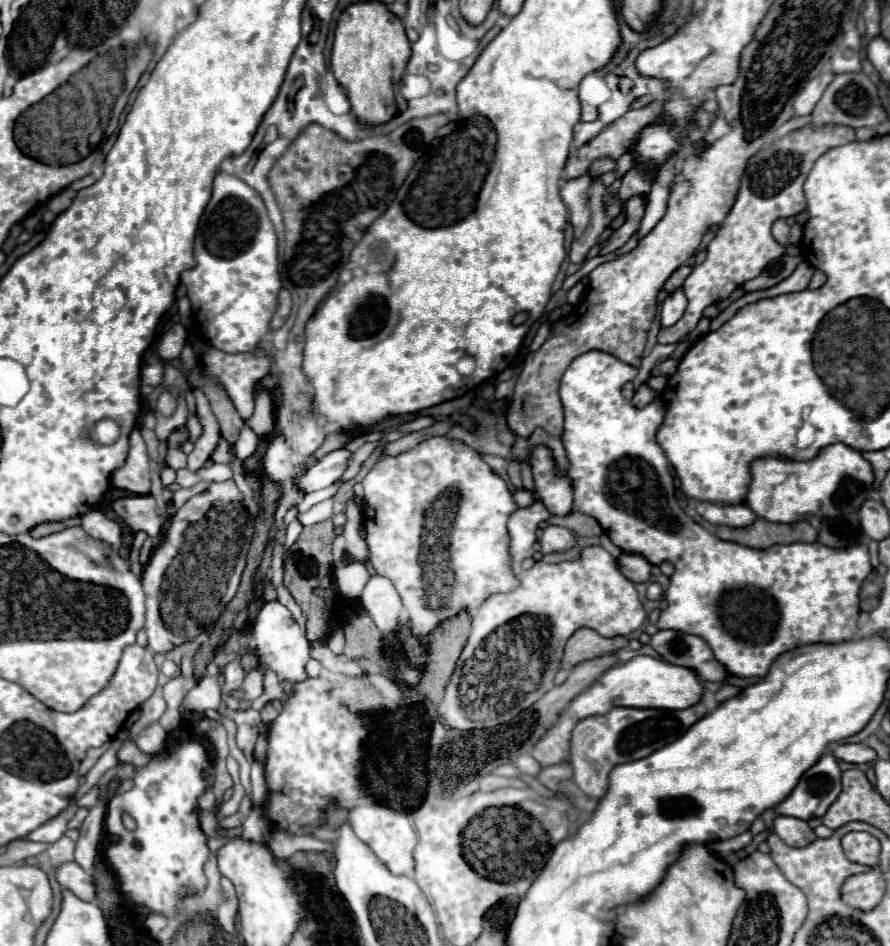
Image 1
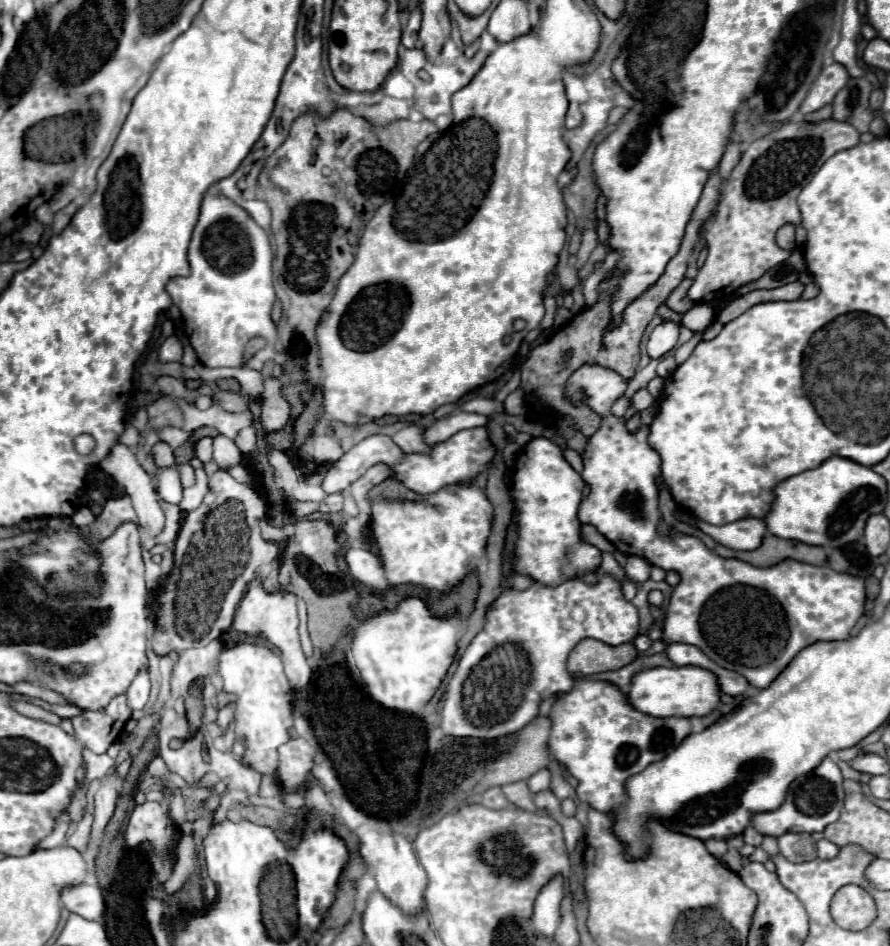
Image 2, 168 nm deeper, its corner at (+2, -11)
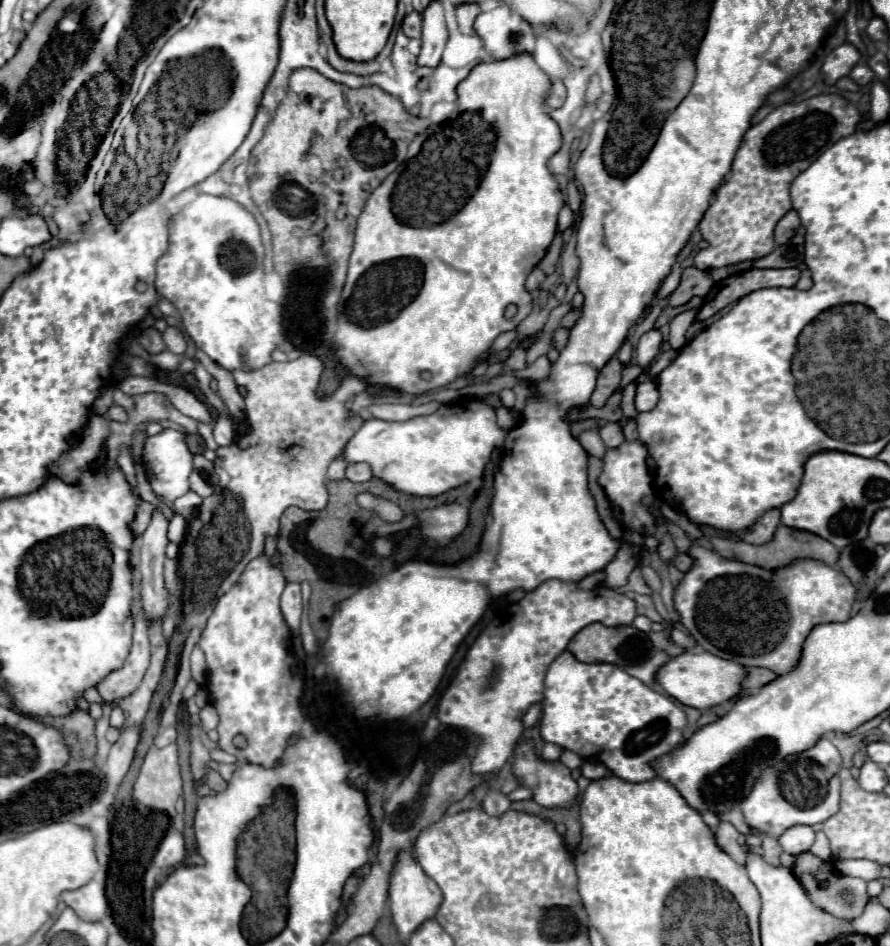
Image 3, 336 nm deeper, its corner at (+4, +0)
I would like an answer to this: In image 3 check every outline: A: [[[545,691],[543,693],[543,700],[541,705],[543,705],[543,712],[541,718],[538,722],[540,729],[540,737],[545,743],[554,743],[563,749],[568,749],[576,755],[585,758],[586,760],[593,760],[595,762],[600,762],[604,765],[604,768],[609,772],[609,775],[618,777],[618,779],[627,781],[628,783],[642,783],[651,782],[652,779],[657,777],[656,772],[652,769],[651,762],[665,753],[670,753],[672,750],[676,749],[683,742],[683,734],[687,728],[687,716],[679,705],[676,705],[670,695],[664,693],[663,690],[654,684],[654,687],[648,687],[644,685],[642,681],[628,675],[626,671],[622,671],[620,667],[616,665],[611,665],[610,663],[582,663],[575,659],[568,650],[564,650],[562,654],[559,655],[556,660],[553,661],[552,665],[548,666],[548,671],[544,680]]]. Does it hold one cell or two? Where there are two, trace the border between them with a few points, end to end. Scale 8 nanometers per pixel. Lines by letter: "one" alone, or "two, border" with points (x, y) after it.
A: one

